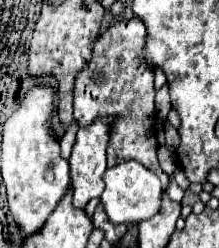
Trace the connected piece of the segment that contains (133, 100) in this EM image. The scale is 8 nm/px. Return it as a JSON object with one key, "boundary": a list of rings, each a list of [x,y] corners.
{"boundary":[[[120,19],[112,23],[94,43],[92,57],[74,81],[74,119],[80,127],[92,125],[98,117],[116,117],[110,127],[108,167],[134,159],[160,175],[166,189],[168,179],[162,173],[156,149],[156,115],[154,115],[154,71],[144,65],[146,27],[140,19]]]}

